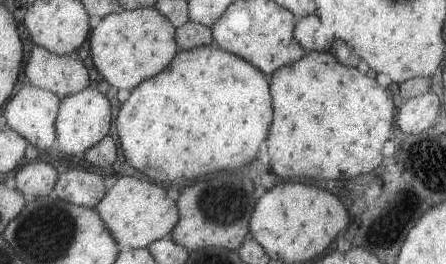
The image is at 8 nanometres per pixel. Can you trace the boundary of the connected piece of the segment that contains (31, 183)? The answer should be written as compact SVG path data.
M44 161L27 163L16 173L16 189L25 195L25 201L38 199L40 195L54 195L60 176L57 170L58 167Z

